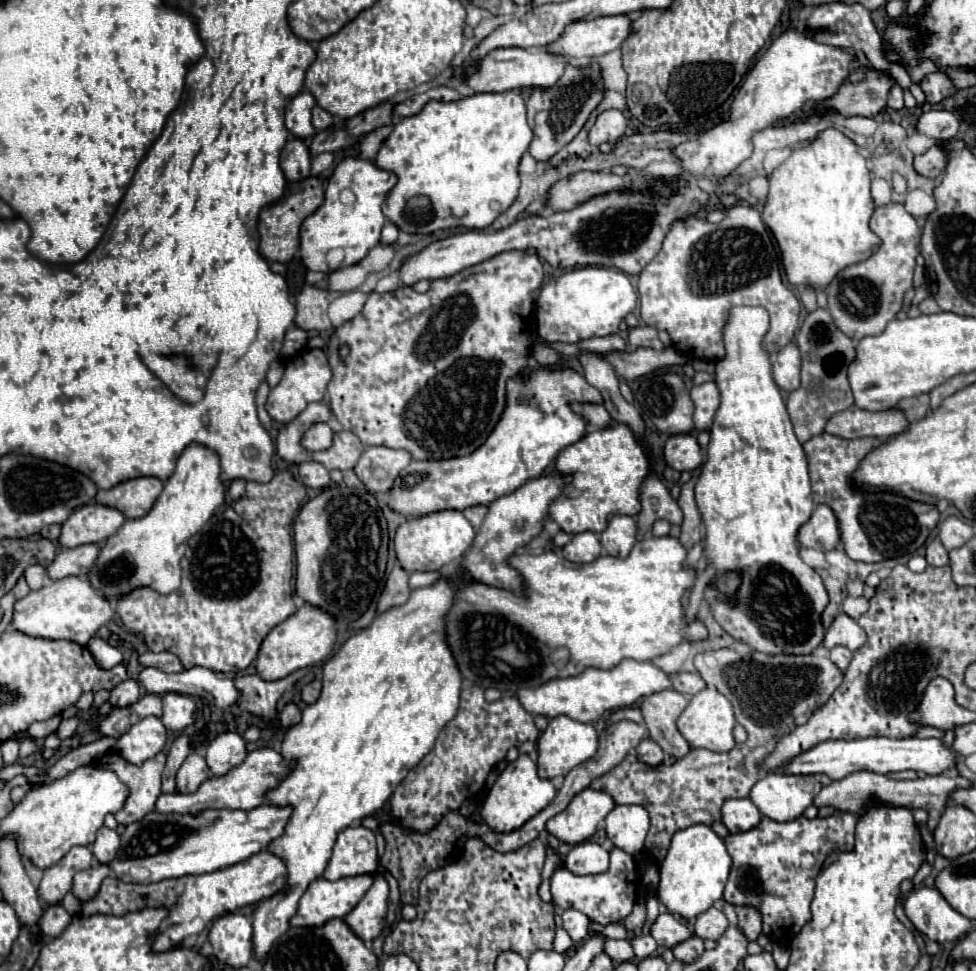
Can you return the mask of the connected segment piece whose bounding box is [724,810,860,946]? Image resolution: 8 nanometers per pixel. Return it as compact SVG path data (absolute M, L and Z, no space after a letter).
M836 810L832 816L826 818L806 818L800 816L792 822L776 822L770 818L762 818L762 822L748 830L748 832L738 832L730 834L724 842L728 848L728 854L732 856L732 870L730 878L724 890L724 902L734 904L734 906L756 906L762 914L762 932L780 946L788 946L790 940L802 930L804 924L810 922L810 902L814 896L814 884L816 884L816 874L820 872L826 856L830 852L848 852L854 846L854 828L856 822L860 820L860 814L848 814L842 810Z

